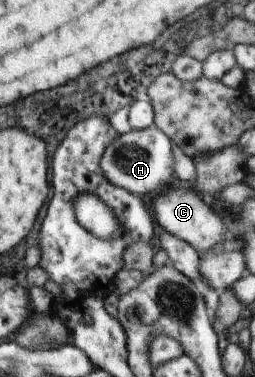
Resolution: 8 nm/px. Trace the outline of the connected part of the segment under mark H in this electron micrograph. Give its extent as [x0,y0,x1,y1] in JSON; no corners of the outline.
[100,125,173,195]

